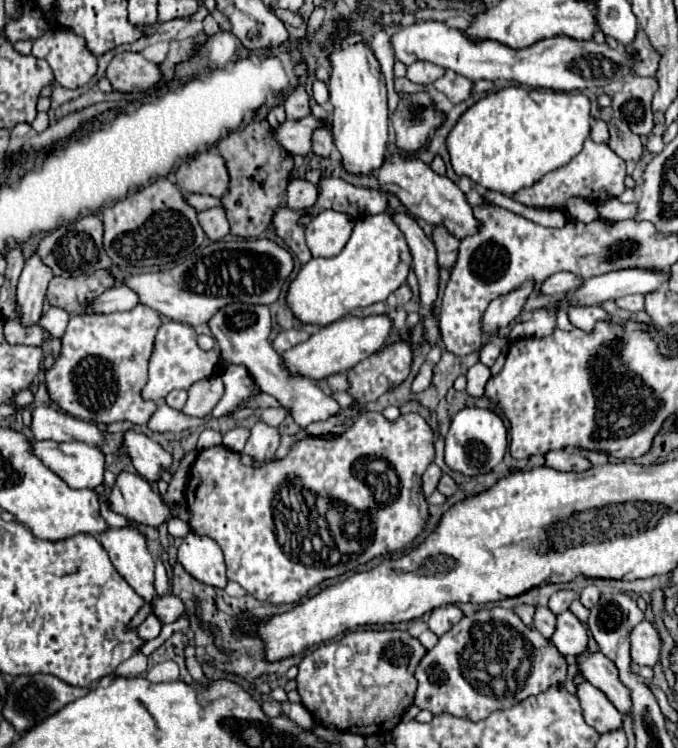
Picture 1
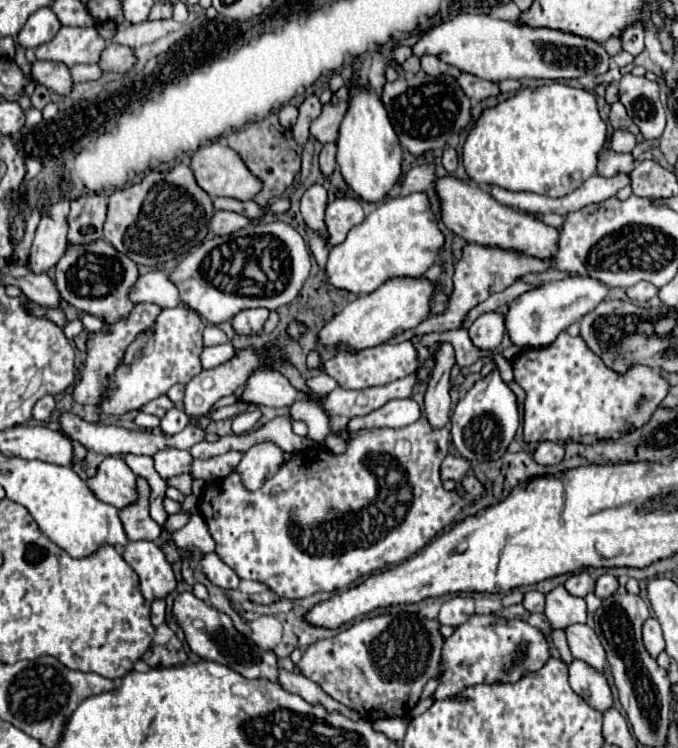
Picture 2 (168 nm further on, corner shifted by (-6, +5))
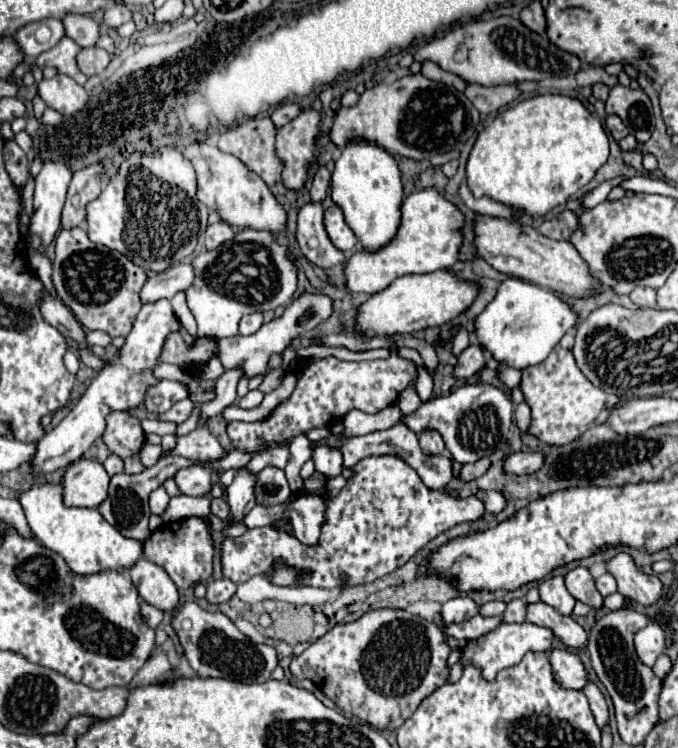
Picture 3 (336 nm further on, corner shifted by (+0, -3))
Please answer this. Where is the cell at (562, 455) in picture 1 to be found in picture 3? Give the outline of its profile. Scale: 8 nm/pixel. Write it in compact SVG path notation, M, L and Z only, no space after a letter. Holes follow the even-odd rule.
M536 451L536 453L510 453L504 461L504 473L512 473L512 475L530 475L534 471L538 471L544 465L544 453Z

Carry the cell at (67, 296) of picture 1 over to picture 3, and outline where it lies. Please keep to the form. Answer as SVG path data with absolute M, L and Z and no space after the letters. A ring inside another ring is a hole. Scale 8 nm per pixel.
M82 227L60 229L56 235L56 257L54 257L54 287L66 307L72 309L74 317L90 331L102 329L112 337L128 335L136 313L142 307L140 289L148 275L144 269L128 261L114 249L102 249L92 243Z

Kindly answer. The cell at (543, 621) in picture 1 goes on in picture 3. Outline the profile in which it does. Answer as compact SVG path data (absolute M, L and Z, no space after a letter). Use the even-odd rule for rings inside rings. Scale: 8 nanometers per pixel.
M514 599L506 605L506 611L502 613L504 623L522 623L526 617L526 603L522 599Z

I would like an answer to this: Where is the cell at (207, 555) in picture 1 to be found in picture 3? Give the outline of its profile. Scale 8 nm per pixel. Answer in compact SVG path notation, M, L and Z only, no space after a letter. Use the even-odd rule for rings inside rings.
M218 579L218 581L212 581L208 583L208 593L206 593L206 599L208 603L224 603L228 601L236 591L236 585L230 581L230 579Z

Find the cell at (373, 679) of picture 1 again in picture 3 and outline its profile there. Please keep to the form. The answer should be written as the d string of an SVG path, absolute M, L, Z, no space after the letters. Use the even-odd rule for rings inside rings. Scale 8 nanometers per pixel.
M376 609L372 613L364 613L364 617L352 623L332 627L302 655L292 659L290 671L296 679L310 679L318 685L322 693L342 709L342 713L358 717L374 729L384 731L398 729L416 711L424 697L448 681L448 655L450 647L446 643L446 635L432 621L412 615L406 609Z

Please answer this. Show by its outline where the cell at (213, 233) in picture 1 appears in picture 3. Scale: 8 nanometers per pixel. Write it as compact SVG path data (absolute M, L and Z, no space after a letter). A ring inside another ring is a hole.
M220 221L216 225L208 225L208 229L206 229L206 249L212 251L212 249L220 247L222 243L230 241L232 237L234 237L234 231L228 223Z

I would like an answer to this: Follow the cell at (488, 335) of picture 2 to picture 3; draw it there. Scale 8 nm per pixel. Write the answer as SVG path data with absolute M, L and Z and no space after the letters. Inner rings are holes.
M470 345L464 353L460 353L458 357L458 363L454 367L454 377L456 379L468 379L472 377L474 373L478 373L484 365L484 353L482 353L482 347L480 345Z

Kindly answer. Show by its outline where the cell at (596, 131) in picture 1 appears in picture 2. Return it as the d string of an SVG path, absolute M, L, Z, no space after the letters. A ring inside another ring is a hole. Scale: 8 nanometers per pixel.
M614 131L610 135L610 145L614 151L620 151L620 153L630 153L634 147L636 147L636 139L632 133L628 131Z

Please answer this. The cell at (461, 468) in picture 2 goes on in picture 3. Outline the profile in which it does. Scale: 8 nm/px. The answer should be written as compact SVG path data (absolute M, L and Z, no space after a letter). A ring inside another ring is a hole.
M482 457L480 461L476 461L476 463L470 463L470 465L464 465L462 467L462 471L460 471L460 477L464 479L464 481L472 481L472 479L478 479L480 475L484 475L486 473L486 469L490 467L490 459L488 457Z

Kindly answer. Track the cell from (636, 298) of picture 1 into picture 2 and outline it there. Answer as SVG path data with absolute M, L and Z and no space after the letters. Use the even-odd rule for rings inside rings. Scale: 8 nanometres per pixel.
M640 281L640 283L632 285L630 289L626 289L628 299L630 299L630 301L636 301L636 303L640 303L640 305L648 303L656 293L658 293L658 289L656 289L652 283L648 283L648 281Z

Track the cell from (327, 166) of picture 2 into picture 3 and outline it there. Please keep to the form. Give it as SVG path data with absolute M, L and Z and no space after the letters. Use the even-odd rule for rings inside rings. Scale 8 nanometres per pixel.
M320 167L318 173L314 175L314 181L310 187L312 203L322 203L328 195L328 187L330 187L330 171L326 167Z

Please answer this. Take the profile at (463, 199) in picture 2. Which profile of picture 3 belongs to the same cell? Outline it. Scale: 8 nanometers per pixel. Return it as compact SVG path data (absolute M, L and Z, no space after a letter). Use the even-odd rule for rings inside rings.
M478 215L474 245L478 255L500 273L520 277L566 297L592 297L602 291L602 283L592 277L586 261L580 257L572 243L548 239L532 227L522 227L508 219Z

